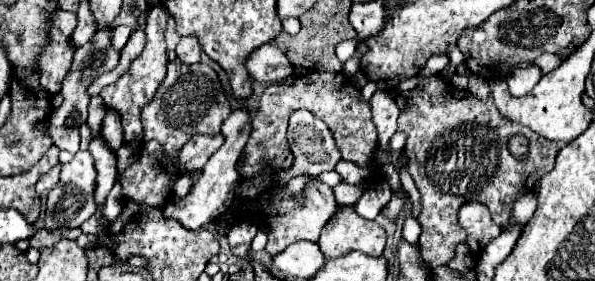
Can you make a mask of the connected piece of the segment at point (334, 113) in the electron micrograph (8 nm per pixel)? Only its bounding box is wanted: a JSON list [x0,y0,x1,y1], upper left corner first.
[242,72,376,176]

